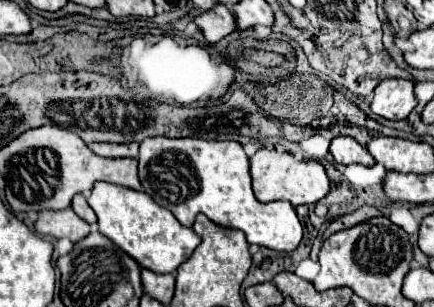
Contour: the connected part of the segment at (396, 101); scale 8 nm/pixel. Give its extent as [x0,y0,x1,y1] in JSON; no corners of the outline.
[371,79,417,119]

